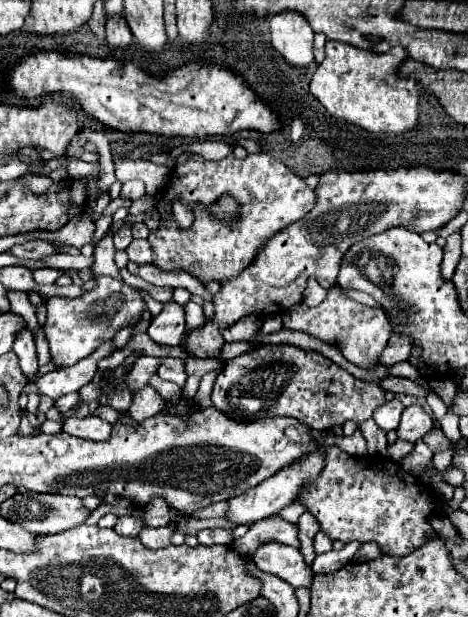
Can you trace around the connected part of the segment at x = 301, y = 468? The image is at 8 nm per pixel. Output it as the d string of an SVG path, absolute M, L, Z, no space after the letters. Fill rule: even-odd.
M314 451L312 455L304 455L304 459L300 459L300 463L292 463L292 467L280 469L276 475L268 477L264 483L252 487L248 493L230 499L228 501L230 503L228 519L242 525L248 521L260 521L260 519L276 515L282 507L290 505L300 495L300 487L304 487L304 483L310 483L312 479L316 479L316 475L320 475L322 469L324 469L324 451Z

